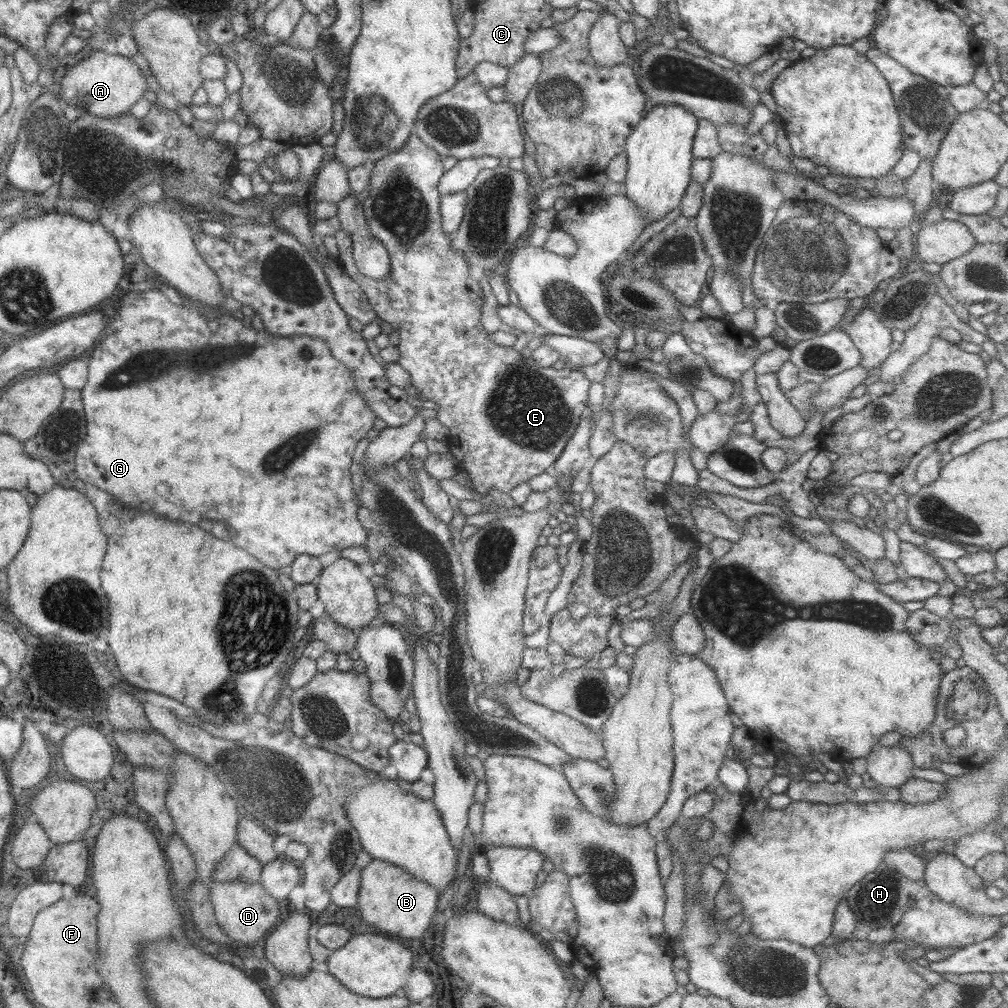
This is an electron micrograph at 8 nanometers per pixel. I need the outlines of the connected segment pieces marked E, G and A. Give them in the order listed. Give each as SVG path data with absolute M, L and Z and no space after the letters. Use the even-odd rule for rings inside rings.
M410 135L408 140L404 142L404 146L400 150L380 158L373 163L370 174L370 182L368 186L369 198L362 201L364 217L366 218L366 226L368 233L382 242L390 254L390 275L386 279L374 280L366 275L363 275L352 259L352 240L346 232L337 231L336 242L340 252L339 261L341 262L343 271L356 281L362 291L366 293L368 302L372 310L378 318L382 318L384 322L391 324L395 330L395 343L400 353L400 359L397 361L408 374L410 374L410 384L420 392L421 398L428 400L428 405L433 406L436 410L436 418L444 428L450 431L450 439L448 439L448 447L450 448L451 456L458 462L460 471L464 472L469 477L469 480L474 484L473 490L480 495L486 495L492 488L499 492L510 493L515 486L520 483L529 482L534 476L543 474L550 466L555 465L558 456L563 452L568 440L572 437L573 432L577 428L580 419L586 413L588 389L592 383L583 372L572 369L554 369L553 367L542 368L532 357L525 357L522 353L516 351L514 347L504 347L497 345L490 340L490 335L484 331L482 323L480 323L481 307L483 304L483 293L479 281L472 277L470 266L466 257L462 253L454 249L451 244L451 236L445 234L441 225L441 216L439 209L440 191L438 183L440 177L445 173L442 165L442 156L432 150L430 146L426 146L416 135Z
M158 288L144 292L130 292L122 298L118 312L118 322L122 324L108 333L106 338L90 351L88 380L80 389L87 434L83 443L77 446L75 455L75 474L78 480L114 494L114 498L128 508L150 510L154 514L162 514L164 518L174 518L178 522L188 522L196 526L200 524L200 528L208 530L216 538L230 540L238 536L238 542L234 542L236 546L244 548L263 566L275 571L288 569L293 560L301 554L318 557L327 551L341 551L344 547L366 545L368 530L358 522L358 519L362 519L359 514L360 498L359 493L355 493L354 483L351 480L351 475L355 472L352 456L358 442L366 438L368 431L374 428L374 420L377 418L374 411L368 407L364 395L356 391L350 370L334 358L326 341L320 338L302 334L279 337L266 330L256 330L252 326L248 328L242 325L242 320L226 312L222 312L214 323L220 326L218 336L218 330L216 332L210 330L210 326L214 325L206 321L206 317L194 308L168 302L166 295L162 294L162 291L158 292ZM118 368L120 368L120 390L118 386L114 386L114 382L118 382L114 380L114 374L118 376Z
M99 50L92 51L90 56L66 72L58 86L58 98L81 112L108 118L129 113L147 90L144 73L132 58Z

